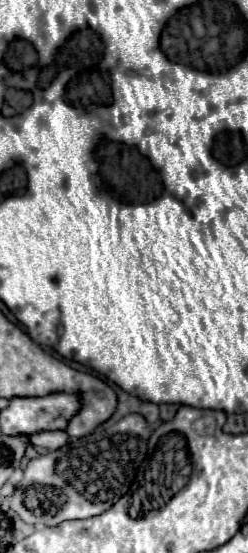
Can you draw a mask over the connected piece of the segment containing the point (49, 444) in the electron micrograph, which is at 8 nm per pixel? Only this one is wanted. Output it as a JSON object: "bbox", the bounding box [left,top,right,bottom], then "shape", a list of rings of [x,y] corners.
{"bbox":[31,431,67,449],"shape":[[[61,431],[61,433],[33,433],[31,439],[31,445],[39,445],[39,447],[45,447],[45,449],[59,449],[67,443],[67,433]]]}

